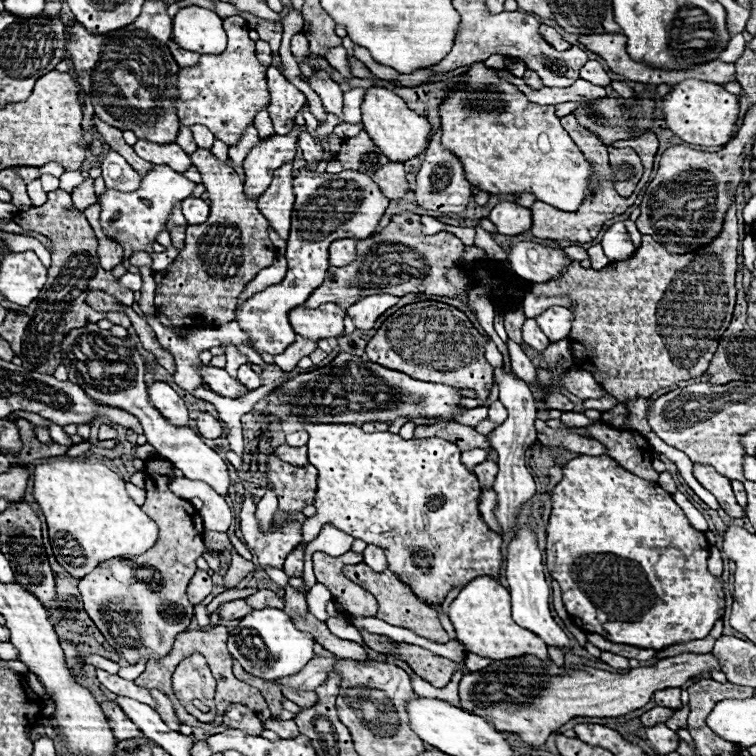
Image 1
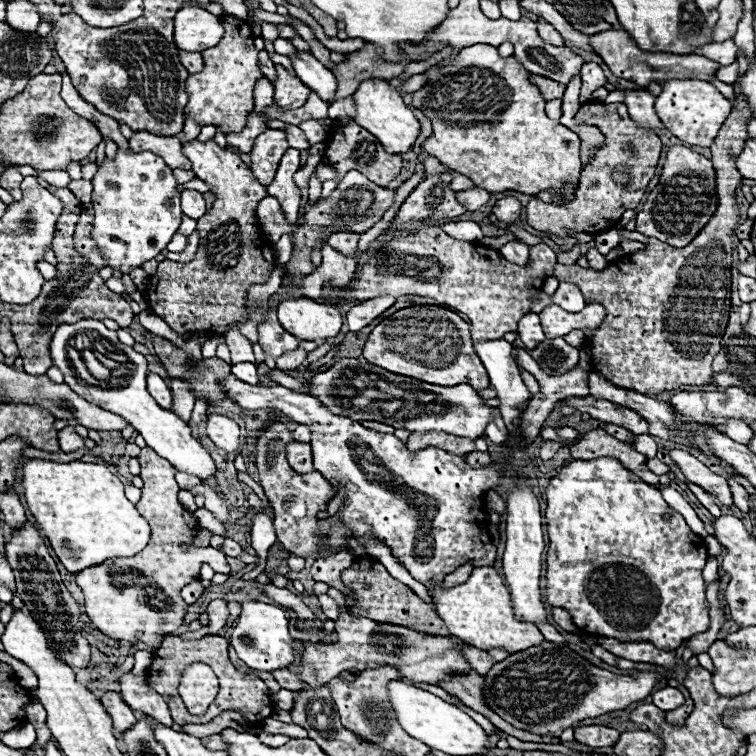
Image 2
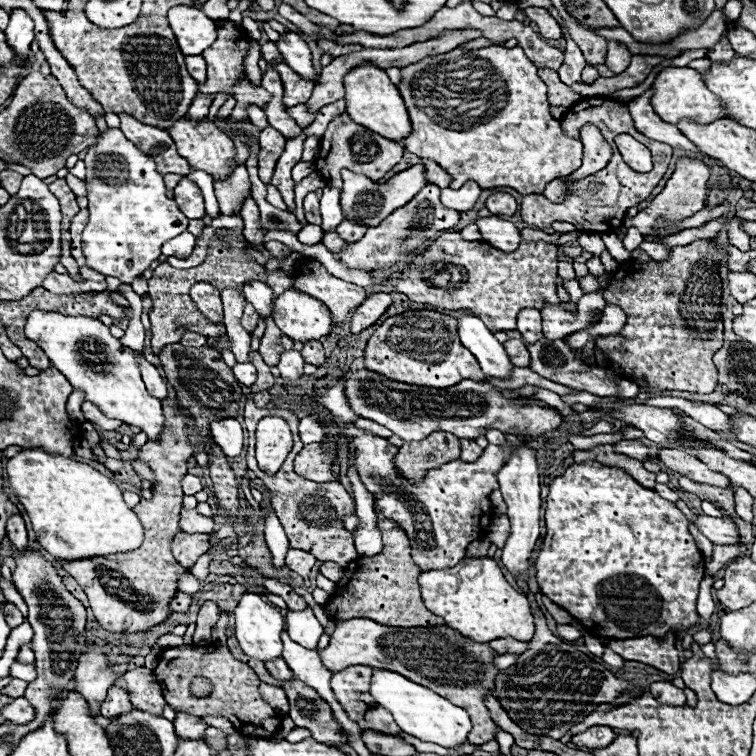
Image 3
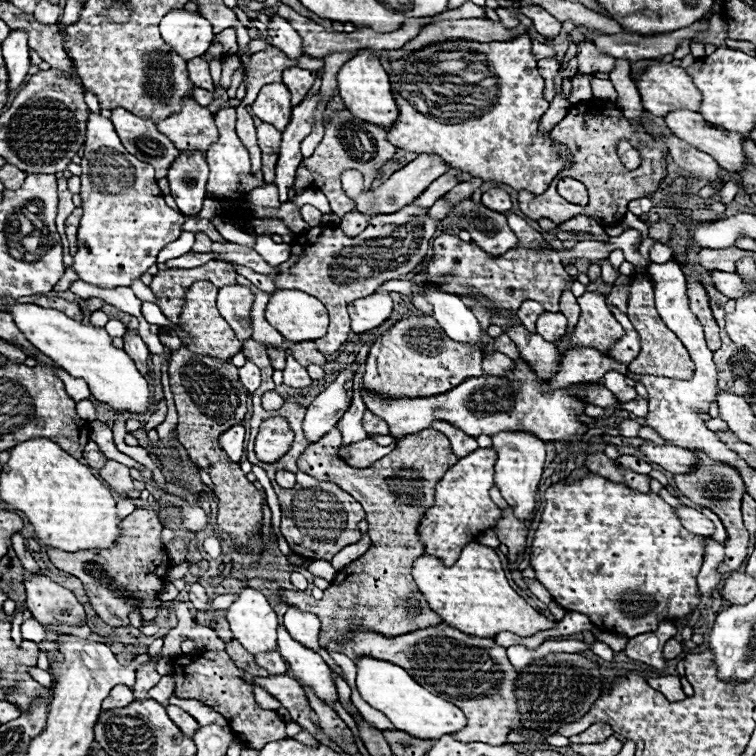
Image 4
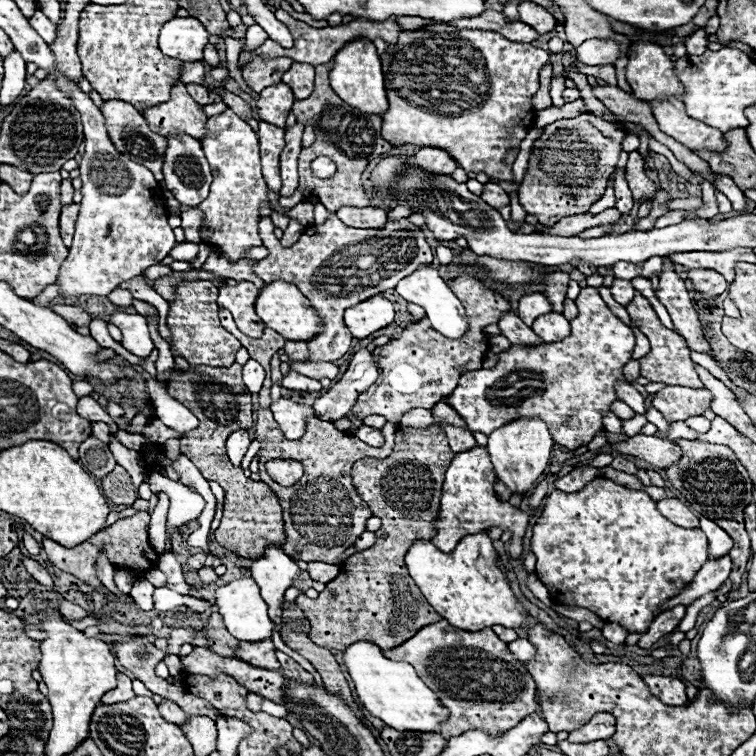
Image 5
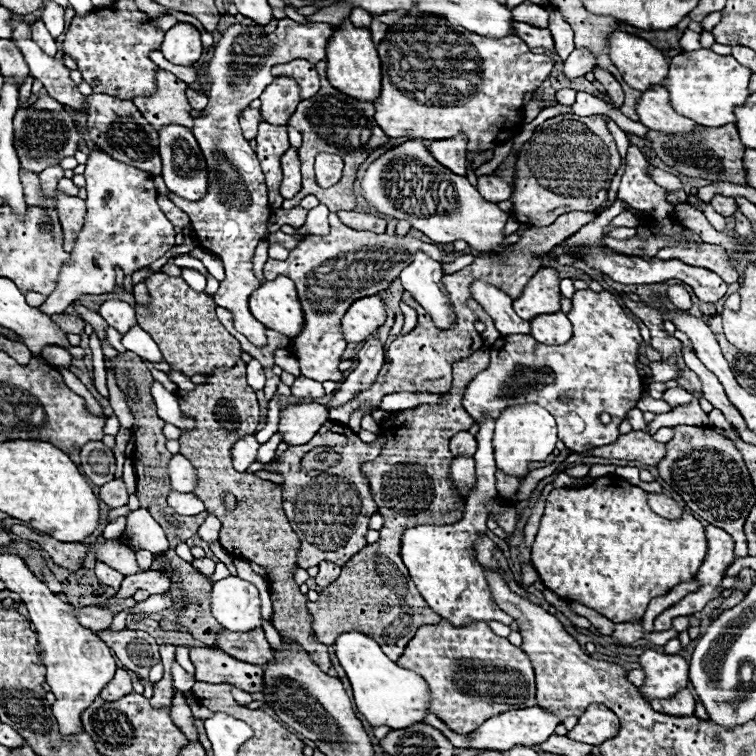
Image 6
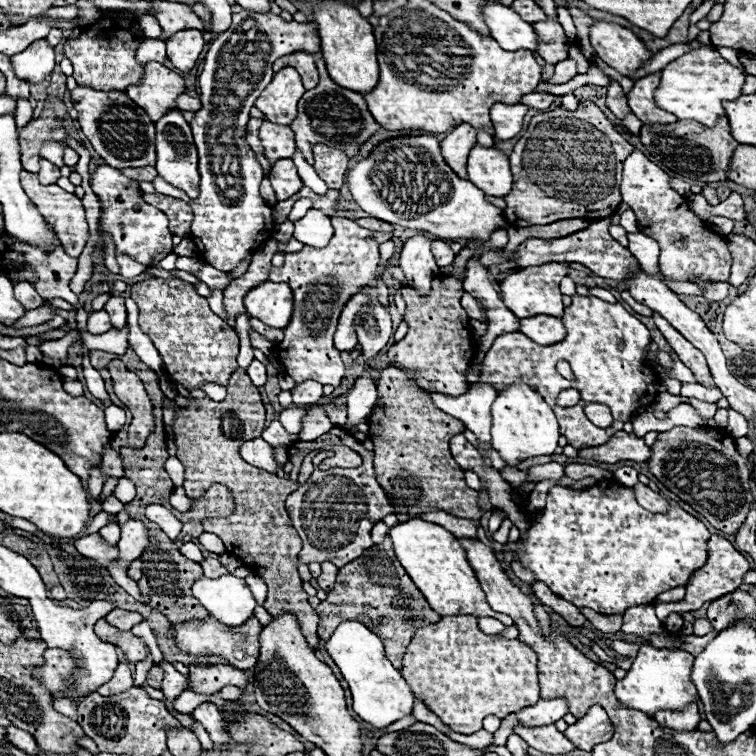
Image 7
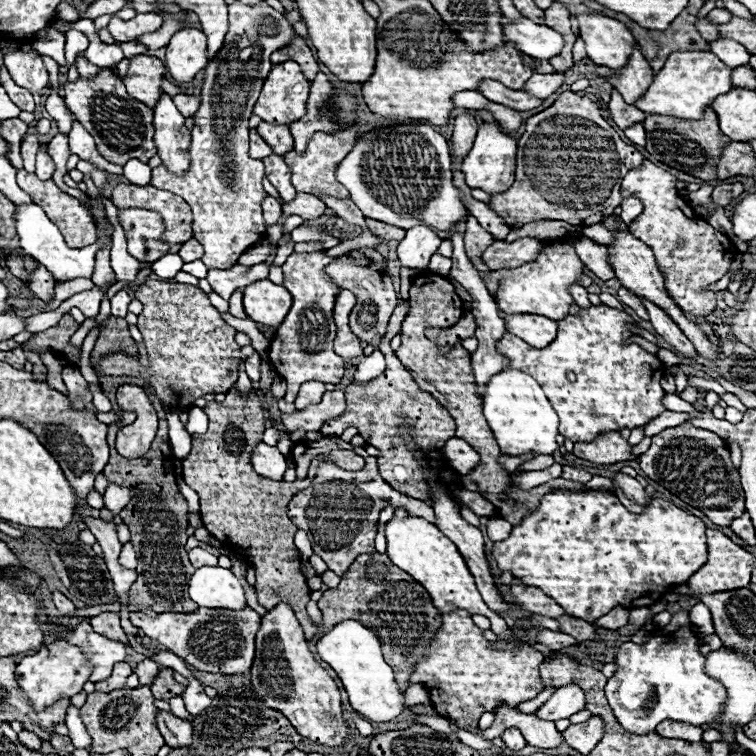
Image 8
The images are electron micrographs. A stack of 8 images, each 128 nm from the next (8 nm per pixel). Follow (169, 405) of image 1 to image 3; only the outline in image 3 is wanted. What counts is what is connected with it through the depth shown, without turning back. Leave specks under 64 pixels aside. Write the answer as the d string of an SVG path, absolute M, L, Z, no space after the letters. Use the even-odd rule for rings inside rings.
M136 352L136 358L138 358L138 368L142 372L142 378L146 382L146 388L150 392L150 396L154 396L158 400L164 400L166 398L166 382L158 374L158 370L150 362L144 360L144 356L140 352Z

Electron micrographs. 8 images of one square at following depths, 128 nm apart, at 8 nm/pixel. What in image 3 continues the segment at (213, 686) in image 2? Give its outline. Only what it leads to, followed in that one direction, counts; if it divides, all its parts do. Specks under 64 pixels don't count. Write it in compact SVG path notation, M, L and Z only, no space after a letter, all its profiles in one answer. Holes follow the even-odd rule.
M196 676L196 678L192 680L190 690L192 690L192 694L194 694L194 696L204 698L204 696L208 696L208 694L212 692L212 684L210 684L210 680L208 680L208 678L204 678L204 676Z

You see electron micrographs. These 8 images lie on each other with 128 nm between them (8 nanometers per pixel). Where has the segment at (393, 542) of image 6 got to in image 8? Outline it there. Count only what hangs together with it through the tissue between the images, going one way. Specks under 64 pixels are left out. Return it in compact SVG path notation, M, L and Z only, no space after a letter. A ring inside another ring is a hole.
M408 304L396 306L396 310L388 322L388 332L384 336L384 342L380 344L380 350L388 364L384 374L380 374L376 380L372 380L364 386L350 384L344 390L346 392L346 412L338 420L324 422L320 432L322 432L322 436L338 436L338 432L344 432L348 428L348 424L352 424L358 428L358 434L366 440L366 444L376 446L380 450L378 470L380 470L382 478L400 494L406 494L416 500L424 500L426 504L432 506L430 484L426 480L430 474L434 478L436 486L444 494L448 494L458 504L458 508L464 504L476 516L492 516L494 506L480 492L470 492L466 488L458 488L458 482L454 480L458 476L458 472L454 472L454 468L448 464L448 460L442 454L444 442L454 438L454 432L456 432L454 418L448 414L448 410L444 406L440 406L434 400L434 396L430 396L418 388L418 384L414 382L410 372L398 362L398 358L394 356L394 350L388 344L392 336L396 336L400 332L400 324L402 324L406 312L408 312ZM402 420L414 420L414 444L420 450L420 460L408 450L408 446L400 434ZM430 454L432 454L432 458L430 458ZM380 552L358 556L342 576L340 584L324 592L324 596L318 600L318 606L322 610L322 634L326 634L344 618L354 618L364 626L370 626L370 630L380 636L384 642L384 658L392 666L402 692L408 688L406 682L410 678L408 674L412 672L412 664L422 658L422 654L426 654L426 642L430 642L430 636L434 636L436 628L442 624L442 616L434 608L426 590L418 586L410 574L394 566L388 554ZM396 614L412 614L412 618L396 618Z

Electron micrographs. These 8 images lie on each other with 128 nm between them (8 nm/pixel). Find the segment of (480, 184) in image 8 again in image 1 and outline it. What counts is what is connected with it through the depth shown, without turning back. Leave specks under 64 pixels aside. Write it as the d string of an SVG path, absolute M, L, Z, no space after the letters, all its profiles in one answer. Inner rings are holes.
M500 202L490 212L490 222L496 226L498 234L516 236L528 232L532 226L532 212L530 208L518 206L514 202Z

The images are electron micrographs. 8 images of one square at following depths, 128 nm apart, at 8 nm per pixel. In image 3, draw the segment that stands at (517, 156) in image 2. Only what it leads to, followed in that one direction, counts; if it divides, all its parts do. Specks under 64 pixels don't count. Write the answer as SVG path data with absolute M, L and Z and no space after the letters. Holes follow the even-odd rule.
M486 46L486 48L478 48L478 50L454 50L454 52L448 52L448 54L442 54L442 56L434 56L434 58L426 58L422 62L416 62L414 66L402 68L402 80L404 82L398 88L400 88L400 94L406 102L410 120L412 120L412 134L406 140L402 140L404 146L420 158L428 158L428 160L438 162L454 178L452 188L460 188L464 182L474 180L474 182L480 184L480 188L510 186L510 188L518 190L520 194L542 194L544 186L550 180L560 178L560 176L568 176L568 174L572 174L574 170L580 168L580 164L582 164L580 162L582 160L582 142L566 136L560 122L550 116L550 104L546 100L546 84L538 78L536 70L538 68L524 56L520 46L516 46L516 48ZM460 58L480 60L478 70L474 68L474 62L470 62L472 72L474 74L480 72L480 82L462 84L460 88L464 88L464 90L452 90L452 84L446 84L446 76L424 76L424 72L426 74L428 72L430 74L432 72L444 72L446 74L446 66L448 66L448 70L462 70L462 68L454 68L456 60L460 60ZM416 98L422 98L422 100L430 102L428 104L430 110L440 106L440 102L444 98L456 98L456 110L452 110L452 112L436 110L436 112L430 112L430 114L434 114L434 116L440 116L440 114L446 114L446 116L454 116L454 114L462 116L464 114L466 116L468 114L470 122L474 122L474 124L470 126L470 130L464 130L464 132L442 128L442 124L434 116L430 116L426 112L426 108L416 106Z

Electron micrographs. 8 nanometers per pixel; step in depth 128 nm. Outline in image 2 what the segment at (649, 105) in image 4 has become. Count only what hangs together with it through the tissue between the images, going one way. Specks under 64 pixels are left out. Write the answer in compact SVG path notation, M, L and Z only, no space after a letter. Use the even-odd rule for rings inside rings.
M668 80L662 86L662 94L656 98L656 112L672 136L694 146L710 148L724 120L732 112L732 104L706 80Z

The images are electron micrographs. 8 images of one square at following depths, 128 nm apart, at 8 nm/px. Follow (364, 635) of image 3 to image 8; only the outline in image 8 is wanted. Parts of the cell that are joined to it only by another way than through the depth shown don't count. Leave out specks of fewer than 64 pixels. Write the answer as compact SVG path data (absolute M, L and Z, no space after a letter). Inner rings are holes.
M456 610L442 614L442 626L428 642L428 652L414 664L414 672L408 678L408 686L422 684L430 692L436 712L460 728L474 730L484 712L494 712L498 706L516 708L520 702L534 700L542 690L538 666L544 654L520 640L510 642L502 650L492 650L490 642L482 636L482 630L472 622L472 614Z

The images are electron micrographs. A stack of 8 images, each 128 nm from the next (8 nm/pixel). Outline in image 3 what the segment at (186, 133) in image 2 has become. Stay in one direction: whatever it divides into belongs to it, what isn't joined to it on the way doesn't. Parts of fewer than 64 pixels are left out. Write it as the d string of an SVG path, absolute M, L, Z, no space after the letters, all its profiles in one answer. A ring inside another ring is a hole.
M196 96L194 102L192 102L190 108L188 108L188 118L190 118L192 122L200 122L200 120L204 120L204 118L208 116L208 108L210 108L210 104L212 104L210 98L206 98L206 96Z

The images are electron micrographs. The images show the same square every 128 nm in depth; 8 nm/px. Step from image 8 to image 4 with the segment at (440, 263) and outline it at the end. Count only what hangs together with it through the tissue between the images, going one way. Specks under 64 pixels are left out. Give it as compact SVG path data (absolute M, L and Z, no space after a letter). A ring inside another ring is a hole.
M408 204L394 214L374 216L368 228L356 238L348 238L340 228L328 228L324 224L314 226L310 232L304 232L294 240L290 260L280 264L278 268L270 268L254 248L240 246L234 242L228 244L214 242L214 252L196 253L194 256L186 254L176 260L168 260L166 266L176 270L188 270L216 258L230 260L234 264L248 266L260 274L272 274L278 288L296 288L318 298L328 308L330 328L326 336L316 340L316 346L322 354L328 356L334 354L348 338L350 332L350 322L346 322L348 304L352 304L358 298L374 294L382 282L412 272L424 260L432 234L440 224L442 224L440 220L428 216L428 208Z

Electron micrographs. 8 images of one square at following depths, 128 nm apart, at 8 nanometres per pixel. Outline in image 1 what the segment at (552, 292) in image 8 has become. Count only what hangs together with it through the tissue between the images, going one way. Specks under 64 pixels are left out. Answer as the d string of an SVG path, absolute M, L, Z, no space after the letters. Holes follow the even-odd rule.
M528 318L526 322L524 322L524 326L522 326L522 338L524 338L524 342L530 346L530 348L534 348L536 352L542 352L548 344L550 344L550 340L544 336L544 332L538 328L538 324L534 322L534 318Z

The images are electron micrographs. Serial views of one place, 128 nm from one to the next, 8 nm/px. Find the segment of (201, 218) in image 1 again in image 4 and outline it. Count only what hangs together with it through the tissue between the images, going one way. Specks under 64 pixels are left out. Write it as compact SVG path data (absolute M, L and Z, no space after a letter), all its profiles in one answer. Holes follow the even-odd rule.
M180 152L168 172L168 180L180 212L186 216L198 214L206 198L208 180L208 164L202 152Z

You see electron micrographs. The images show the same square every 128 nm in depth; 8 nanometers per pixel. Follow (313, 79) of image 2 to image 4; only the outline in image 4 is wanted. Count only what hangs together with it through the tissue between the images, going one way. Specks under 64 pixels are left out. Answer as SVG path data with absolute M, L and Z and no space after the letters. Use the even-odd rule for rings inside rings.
M274 16L268 24L268 36L274 40L270 42L274 48L282 50L288 58L296 60L300 56L304 56L302 52L302 38L298 36L298 32L280 16Z

